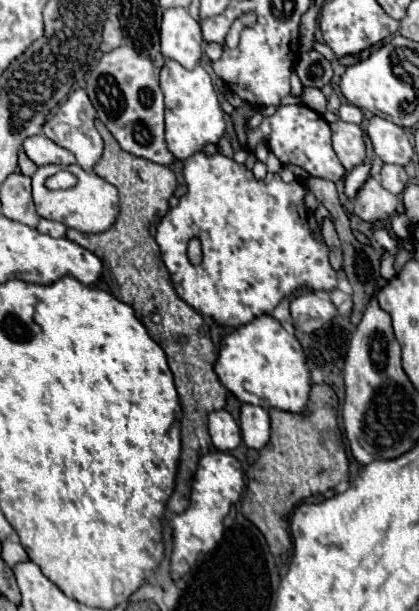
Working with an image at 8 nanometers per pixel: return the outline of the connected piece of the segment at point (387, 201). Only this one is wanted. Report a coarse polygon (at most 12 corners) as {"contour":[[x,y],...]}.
{"contour":[[370,178],[356,196],[364,222],[388,220],[398,196]]}

